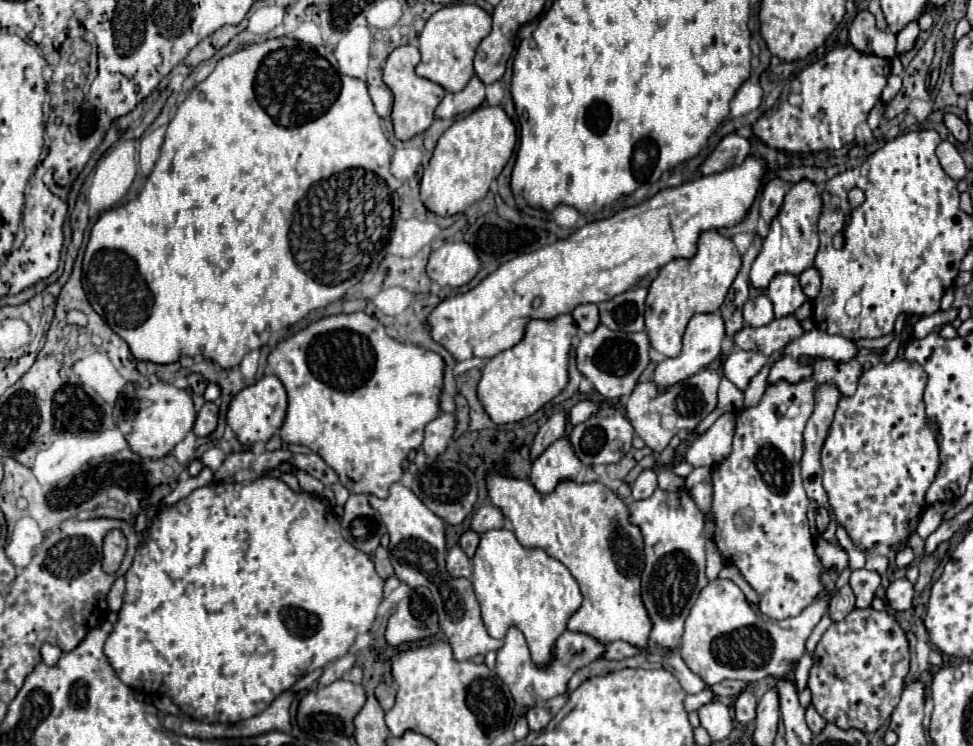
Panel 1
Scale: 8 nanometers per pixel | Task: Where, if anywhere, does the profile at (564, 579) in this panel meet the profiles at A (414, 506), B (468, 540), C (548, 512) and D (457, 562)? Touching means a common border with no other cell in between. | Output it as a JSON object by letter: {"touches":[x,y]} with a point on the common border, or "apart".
{"A":{"touches":[480,613]},"B":{"touches":[477,546]},"C":{"touches":[553,559]},"D":{"touches":[472,568]}}

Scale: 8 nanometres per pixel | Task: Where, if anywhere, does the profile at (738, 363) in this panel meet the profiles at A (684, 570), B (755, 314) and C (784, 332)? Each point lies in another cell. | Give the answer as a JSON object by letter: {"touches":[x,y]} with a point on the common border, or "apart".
{"A":"apart","B":"apart","C":{"touches":[751,350]}}

